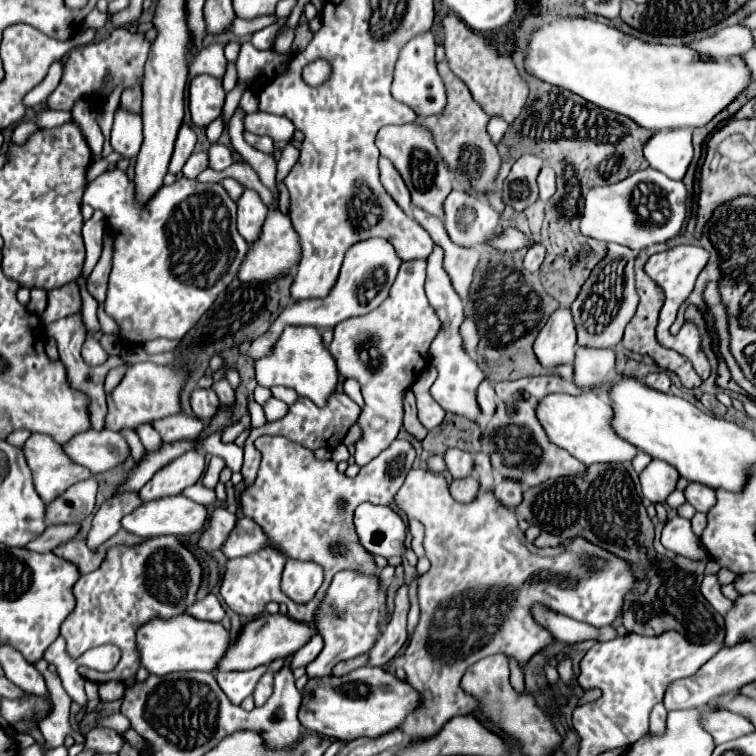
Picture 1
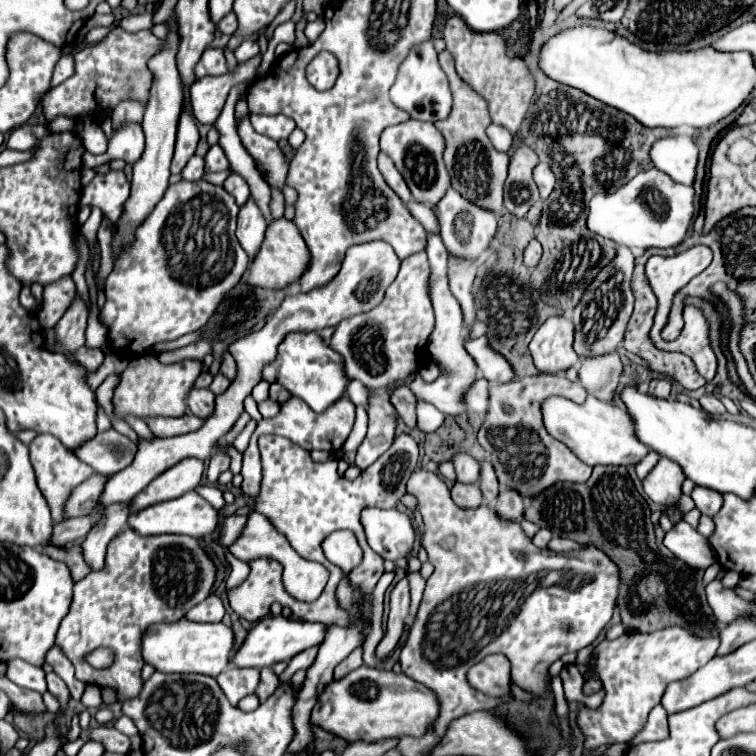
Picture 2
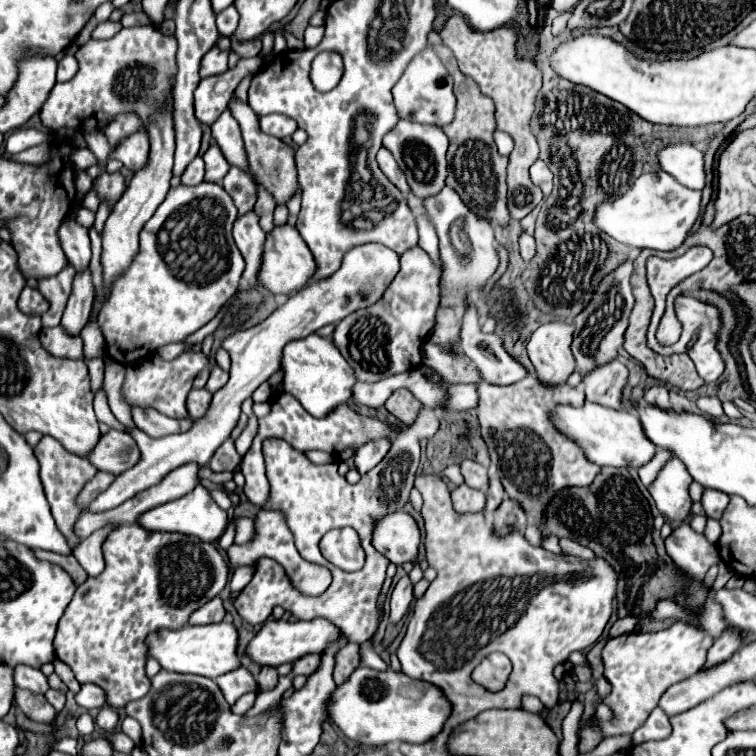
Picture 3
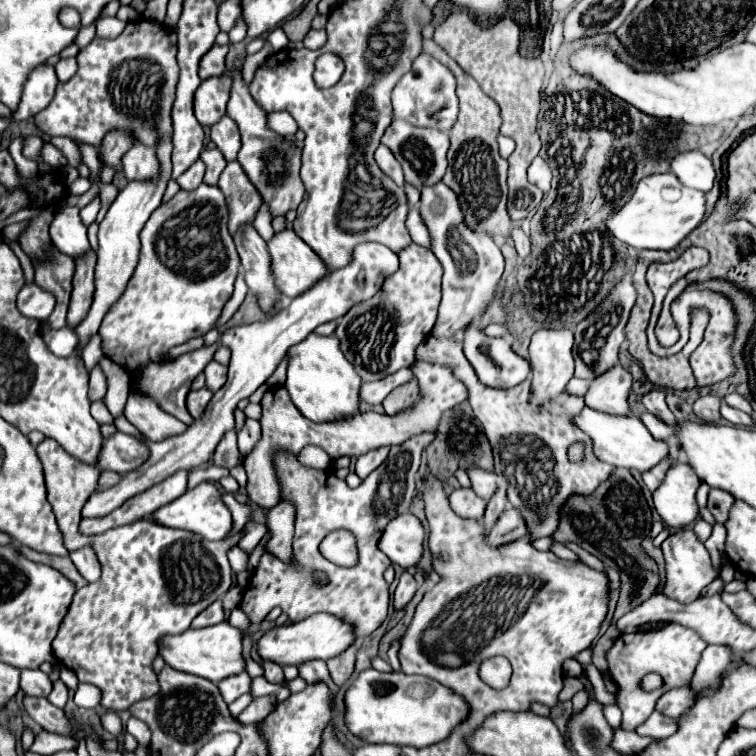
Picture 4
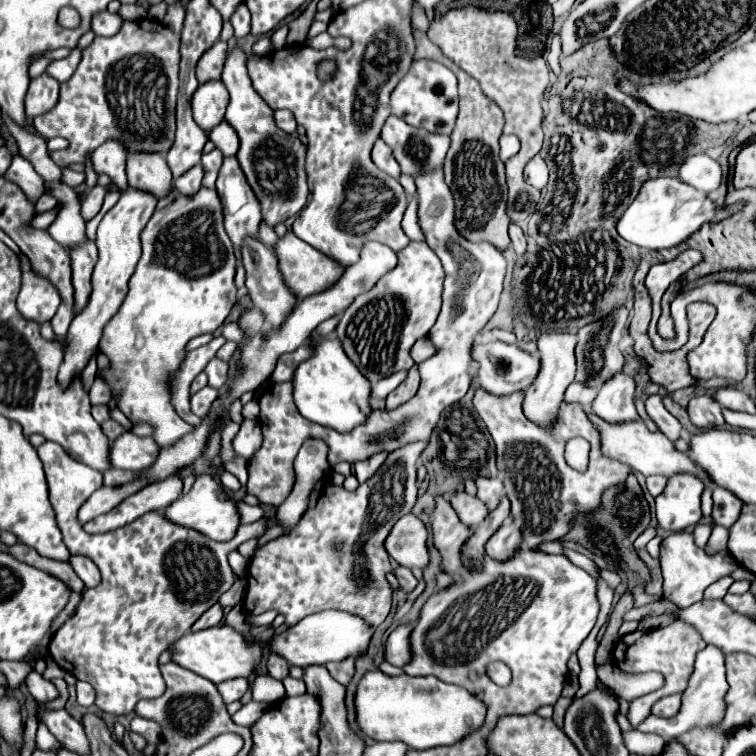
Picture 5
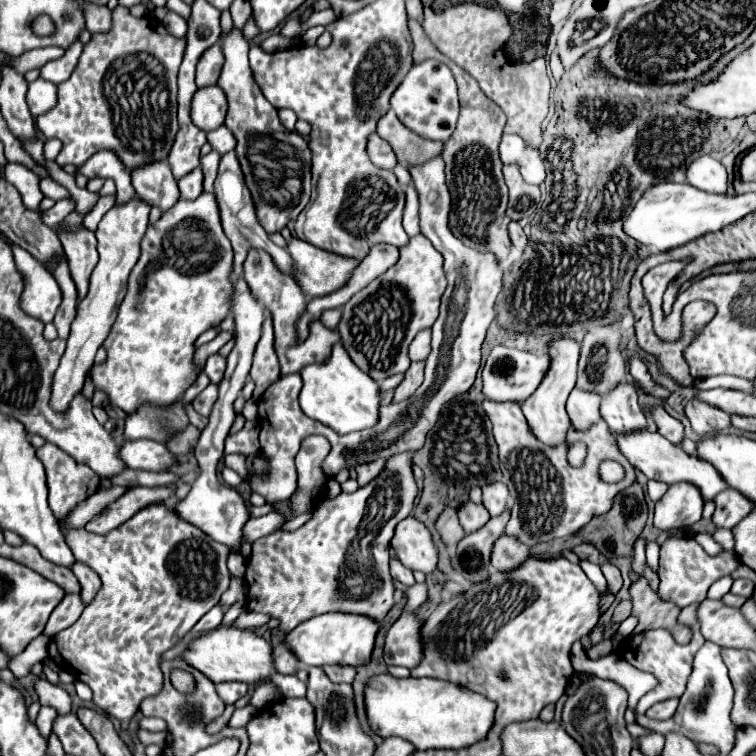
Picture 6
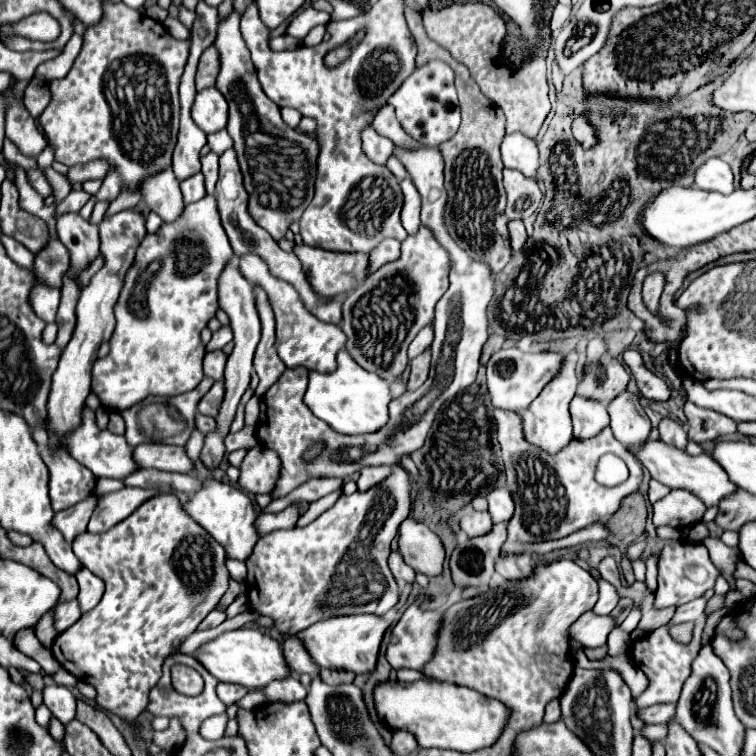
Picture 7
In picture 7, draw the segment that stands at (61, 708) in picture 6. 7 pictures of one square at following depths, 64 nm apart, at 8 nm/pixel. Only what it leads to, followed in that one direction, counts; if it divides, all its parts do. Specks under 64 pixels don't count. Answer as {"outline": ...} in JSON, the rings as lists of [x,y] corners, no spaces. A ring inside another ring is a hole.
{"outline":[[[46,684],[42,690],[42,696],[44,696],[44,704],[62,724],[70,722],[76,716],[76,698],[66,686]]]}

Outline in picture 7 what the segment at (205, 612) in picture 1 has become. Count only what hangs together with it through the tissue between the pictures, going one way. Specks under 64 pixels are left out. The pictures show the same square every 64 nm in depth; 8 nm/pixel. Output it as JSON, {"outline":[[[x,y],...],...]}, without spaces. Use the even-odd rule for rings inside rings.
{"outline":[[[216,608],[216,610],[212,610],[202,622],[200,622],[200,626],[198,626],[198,630],[206,630],[206,628],[214,628],[214,626],[218,626],[220,622],[224,622],[226,620],[226,614],[224,614],[224,610],[220,610],[220,608]]]}

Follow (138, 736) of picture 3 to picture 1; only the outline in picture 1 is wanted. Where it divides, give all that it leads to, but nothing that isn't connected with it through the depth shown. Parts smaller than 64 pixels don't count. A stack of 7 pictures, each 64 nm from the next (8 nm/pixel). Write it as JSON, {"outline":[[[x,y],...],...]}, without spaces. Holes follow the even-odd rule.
{"outline":[[[112,714],[112,716],[98,716],[98,724],[100,726],[106,726],[106,728],[112,728],[112,730],[118,730],[120,734],[126,732],[130,728],[130,722],[124,714]]]}

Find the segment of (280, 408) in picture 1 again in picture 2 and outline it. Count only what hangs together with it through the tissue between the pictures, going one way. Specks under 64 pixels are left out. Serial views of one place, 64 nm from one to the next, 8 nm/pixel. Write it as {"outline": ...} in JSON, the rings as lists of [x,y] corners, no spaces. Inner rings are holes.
{"outline":[[[268,398],[268,400],[258,403],[258,410],[260,410],[260,414],[262,414],[264,418],[274,418],[274,416],[280,412],[280,402]]]}

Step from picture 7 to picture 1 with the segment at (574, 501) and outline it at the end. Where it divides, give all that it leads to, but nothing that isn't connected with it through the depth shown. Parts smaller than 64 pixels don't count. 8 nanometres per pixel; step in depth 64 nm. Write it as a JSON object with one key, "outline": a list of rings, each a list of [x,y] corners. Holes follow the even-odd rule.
{"outline":[[[548,374],[548,376],[532,376],[532,378],[520,378],[520,380],[504,380],[496,384],[496,394],[498,394],[498,408],[492,420],[488,422],[482,442],[488,450],[488,456],[492,460],[494,470],[500,476],[512,476],[516,480],[522,480],[524,486],[540,484],[548,478],[556,476],[568,476],[572,472],[584,472],[584,464],[576,460],[572,454],[562,450],[560,446],[552,444],[540,426],[536,422],[534,406],[548,394],[552,392],[564,392],[564,394],[576,394],[582,392],[574,382],[560,378],[558,374]]]}

